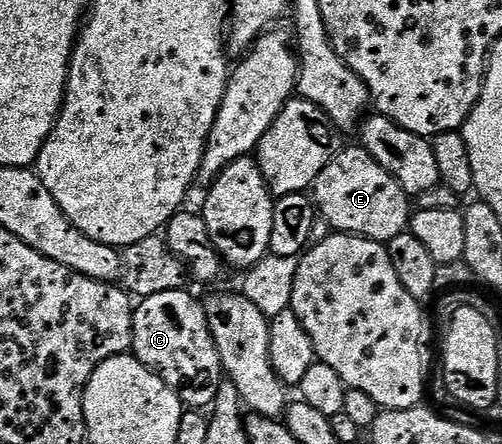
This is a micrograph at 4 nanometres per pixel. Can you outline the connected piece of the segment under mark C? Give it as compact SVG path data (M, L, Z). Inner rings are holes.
M186 289L161 292L142 299L134 307L131 350L141 365L150 368L166 386L175 390L184 407L211 408L225 381L225 371L203 302L188 292Z

